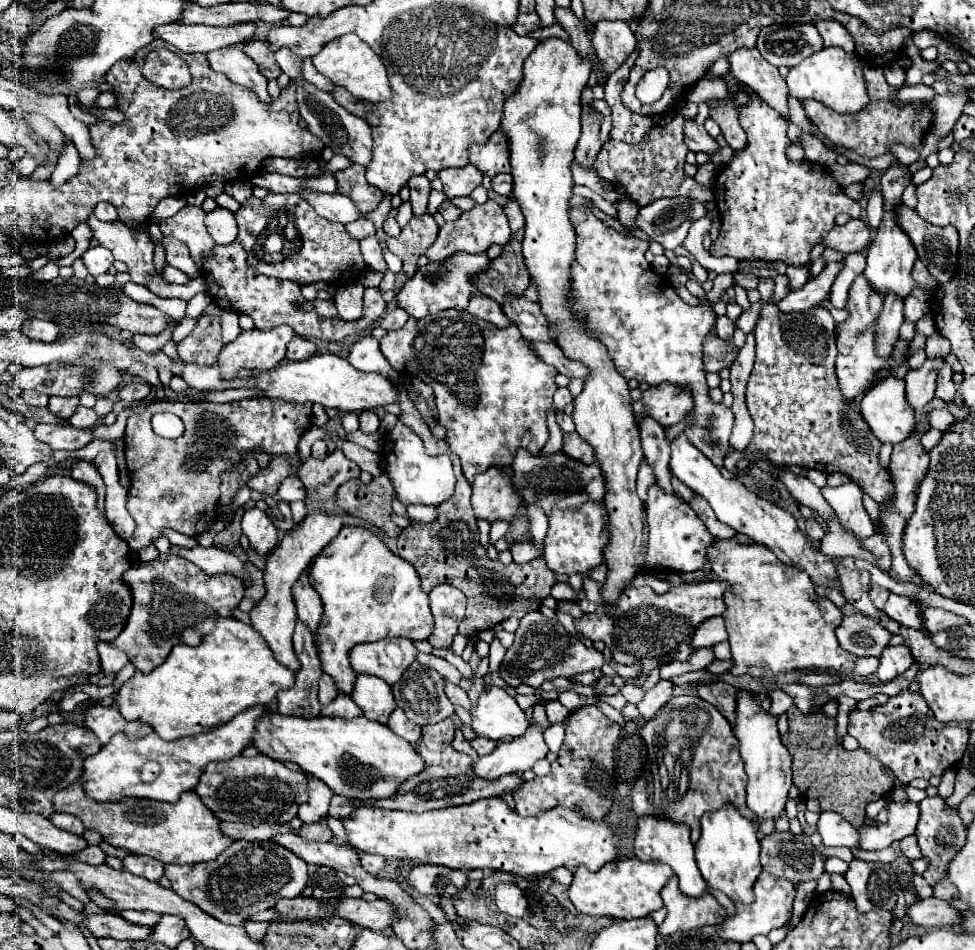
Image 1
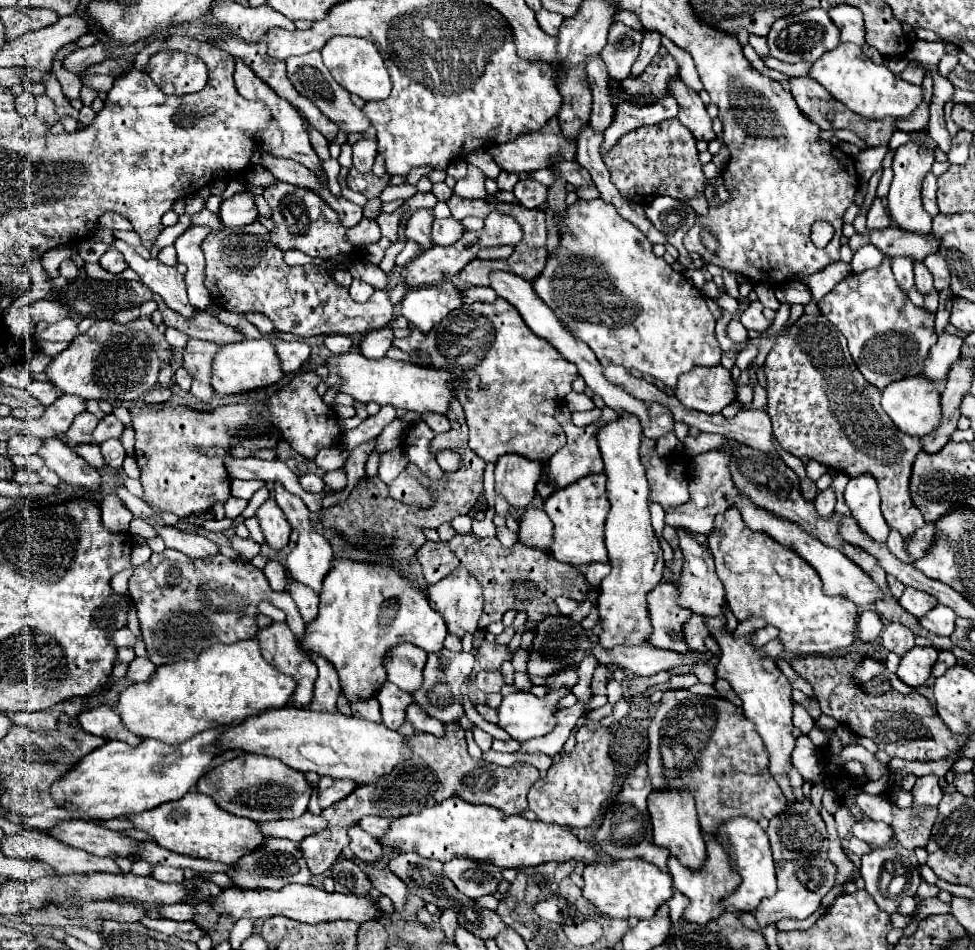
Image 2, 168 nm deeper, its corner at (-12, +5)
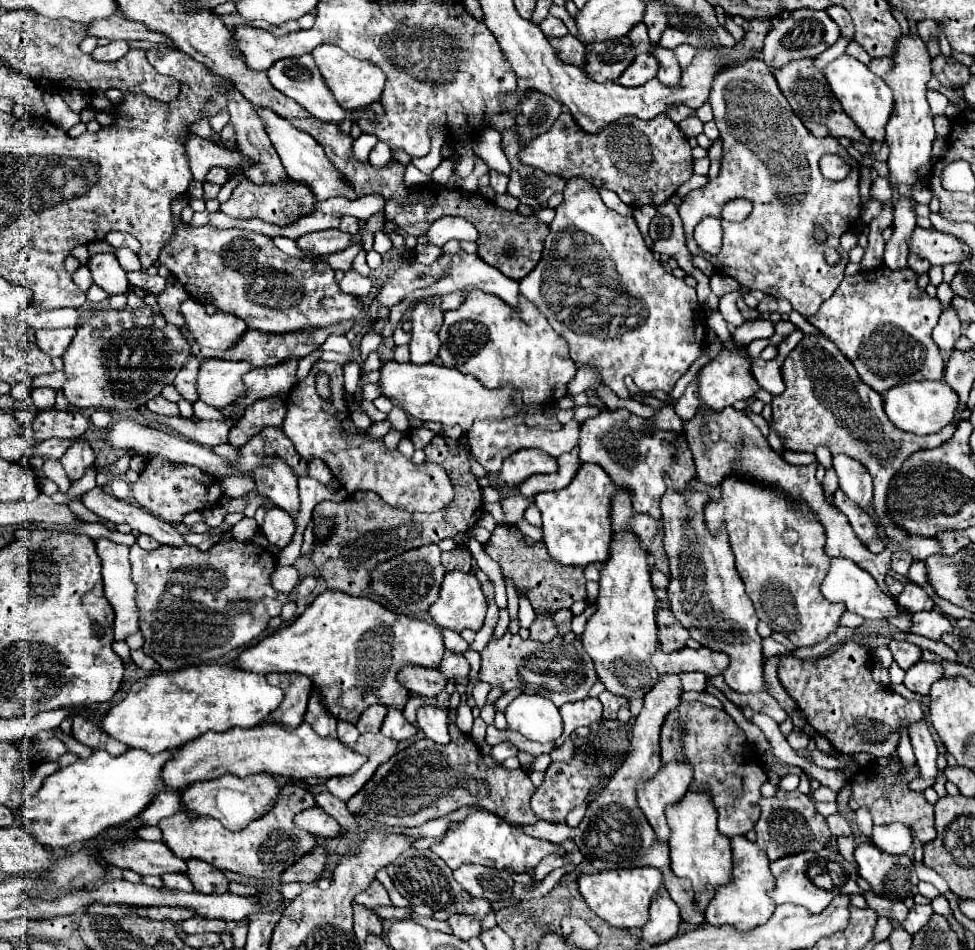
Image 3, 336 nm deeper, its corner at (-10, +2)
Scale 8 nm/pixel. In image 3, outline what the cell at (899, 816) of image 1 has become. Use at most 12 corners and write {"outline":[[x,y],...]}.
{"outline":[[920,722],[910,726],[920,778],[936,778],[938,748]]}

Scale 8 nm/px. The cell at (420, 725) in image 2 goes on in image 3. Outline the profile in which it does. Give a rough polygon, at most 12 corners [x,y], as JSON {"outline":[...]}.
{"outline":[[422,706],[416,724],[426,738],[448,744],[448,714]]}

